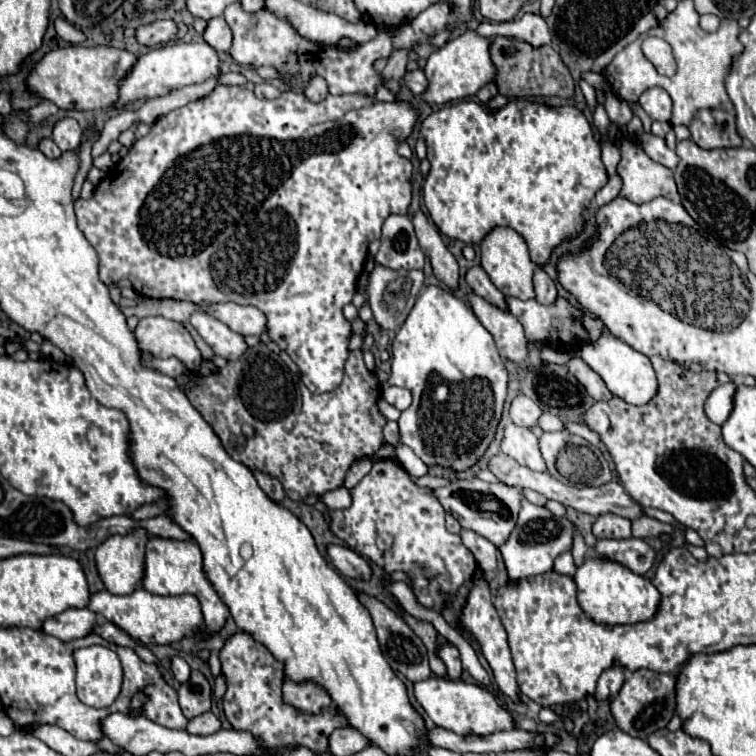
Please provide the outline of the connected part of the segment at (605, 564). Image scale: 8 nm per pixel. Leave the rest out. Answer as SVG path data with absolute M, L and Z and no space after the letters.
M588 557L578 567L574 581L578 585L578 603L582 611L598 623L624 625L624 623L648 621L656 613L660 603L660 593L650 583L650 579L636 575L628 567L606 557Z

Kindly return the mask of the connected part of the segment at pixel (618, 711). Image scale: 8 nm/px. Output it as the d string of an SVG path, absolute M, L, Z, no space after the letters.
M638 669L628 673L620 693L610 701L610 715L614 717L616 725L624 733L640 739L646 739L650 733L664 729L674 715L674 683L676 683L674 673L666 675L650 669Z

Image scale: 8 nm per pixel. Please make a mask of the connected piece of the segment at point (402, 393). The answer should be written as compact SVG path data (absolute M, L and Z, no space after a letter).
M394 385L386 387L386 389L382 391L382 397L384 397L390 405L394 405L396 409L400 409L400 411L408 409L408 407L410 407L410 401L412 401L408 389L404 389L404 387L394 387Z

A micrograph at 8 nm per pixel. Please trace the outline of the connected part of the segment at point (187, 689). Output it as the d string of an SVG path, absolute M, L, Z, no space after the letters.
M192 673L190 681L180 685L178 695L180 695L180 709L188 719L202 715L210 709L212 687L200 673Z

